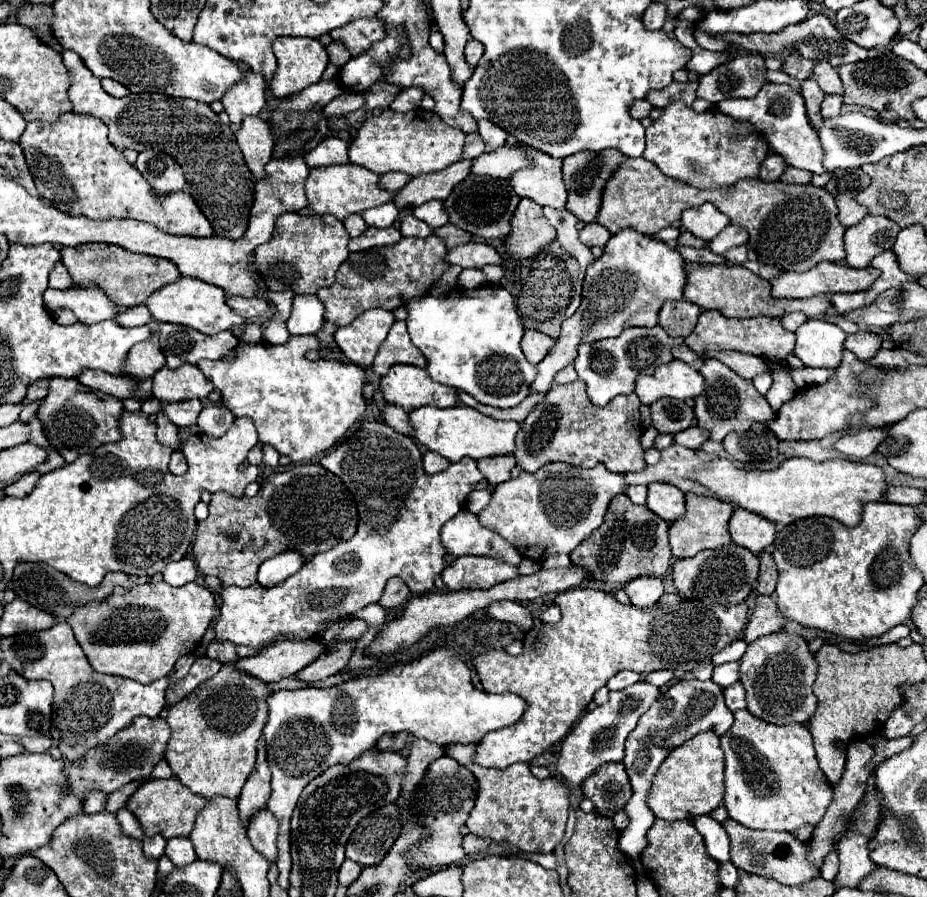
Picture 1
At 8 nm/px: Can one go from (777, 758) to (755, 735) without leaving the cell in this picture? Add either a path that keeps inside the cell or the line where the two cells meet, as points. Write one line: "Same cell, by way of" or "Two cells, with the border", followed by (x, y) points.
Same cell, by way of (756, 738)

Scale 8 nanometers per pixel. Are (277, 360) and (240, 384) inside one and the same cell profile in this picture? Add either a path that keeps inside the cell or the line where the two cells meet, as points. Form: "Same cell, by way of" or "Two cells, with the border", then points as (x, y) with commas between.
Same cell, by way of (256, 372)

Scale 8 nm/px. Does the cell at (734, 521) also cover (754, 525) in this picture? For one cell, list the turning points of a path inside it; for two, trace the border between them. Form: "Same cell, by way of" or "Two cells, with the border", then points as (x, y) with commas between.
Same cell, by way of (744, 523)

